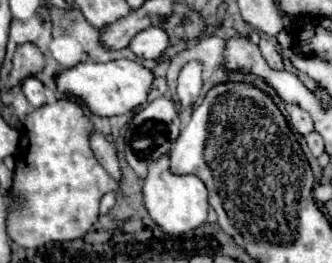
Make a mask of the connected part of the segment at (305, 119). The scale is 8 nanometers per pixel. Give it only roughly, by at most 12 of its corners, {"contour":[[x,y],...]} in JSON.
{"contour":[[290,104],[290,124],[306,136],[314,130],[312,118],[298,104]]}

